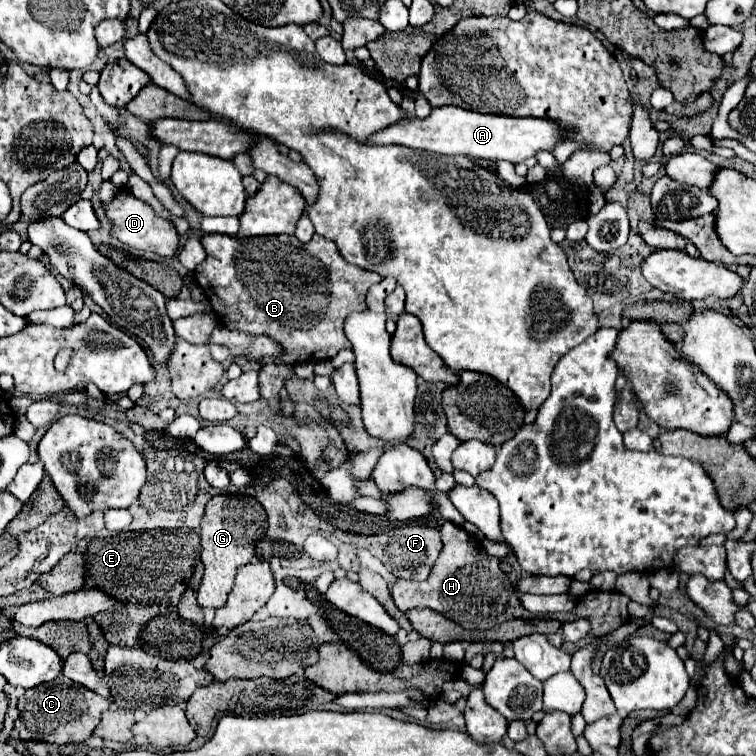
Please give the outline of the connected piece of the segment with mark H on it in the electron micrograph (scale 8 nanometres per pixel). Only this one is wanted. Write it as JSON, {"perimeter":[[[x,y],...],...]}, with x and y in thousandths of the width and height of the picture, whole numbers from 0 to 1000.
{"perimeter":[[[599,690],[583,696],[586,728],[565,767],[528,767],[517,778],[520,794],[530,810],[544,804],[570,804],[618,833],[644,833],[679,817],[700,817],[689,802],[676,770],[657,767],[657,741],[644,735],[631,714]]]}

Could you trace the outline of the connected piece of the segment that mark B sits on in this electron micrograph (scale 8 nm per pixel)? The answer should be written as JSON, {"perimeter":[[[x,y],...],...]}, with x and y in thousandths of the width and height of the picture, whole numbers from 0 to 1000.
{"perimeter":[[[271,310],[266,315],[274,341],[261,349],[258,368],[271,384],[274,397],[287,415],[290,426],[308,437],[332,444],[356,444],[372,460],[372,474],[348,474],[348,481],[396,481],[396,479],[425,479],[440,474],[448,463],[464,460],[464,452],[454,442],[454,423],[464,413],[480,413],[485,384],[504,370],[496,360],[467,352],[448,339],[446,325],[438,317],[417,310],[406,323],[398,323],[390,312],[340,312],[340,315],[308,315],[300,310]]]}

